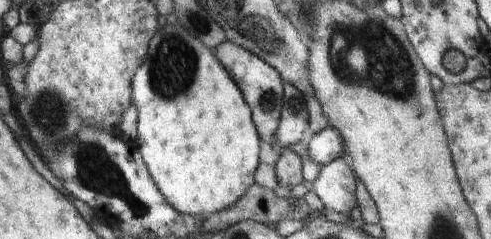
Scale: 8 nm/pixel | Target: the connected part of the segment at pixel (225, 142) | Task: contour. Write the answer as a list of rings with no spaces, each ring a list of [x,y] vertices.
[[[166,23],[149,40],[146,56],[132,79],[132,97],[138,113],[135,146],[157,189],[179,213],[201,216],[205,221],[215,212],[238,202],[255,183],[261,145],[249,107],[243,101],[239,86],[235,85],[215,54],[184,25]]]

